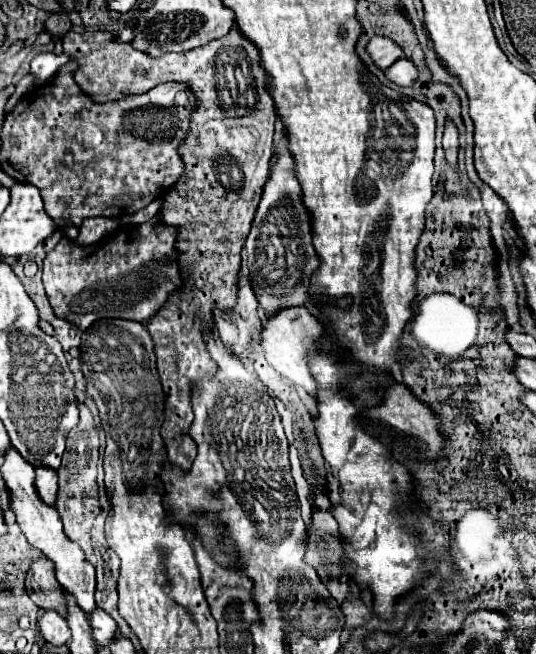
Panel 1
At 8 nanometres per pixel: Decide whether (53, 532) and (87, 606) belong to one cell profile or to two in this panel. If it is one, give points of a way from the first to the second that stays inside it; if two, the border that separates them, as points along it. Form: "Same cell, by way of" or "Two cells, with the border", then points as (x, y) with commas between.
Same cell, by way of (74, 581), (82, 598)

